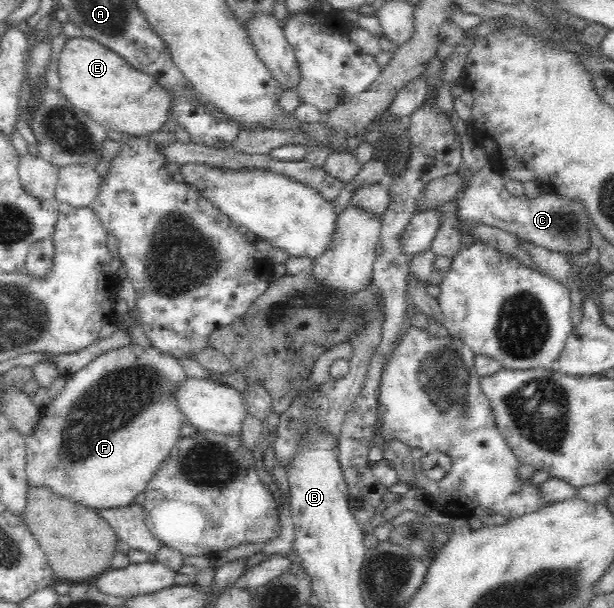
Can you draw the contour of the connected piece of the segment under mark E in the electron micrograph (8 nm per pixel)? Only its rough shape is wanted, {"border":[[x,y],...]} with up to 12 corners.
{"border":[[92,39],[66,40],[60,92],[108,131],[169,119],[168,91]]}

